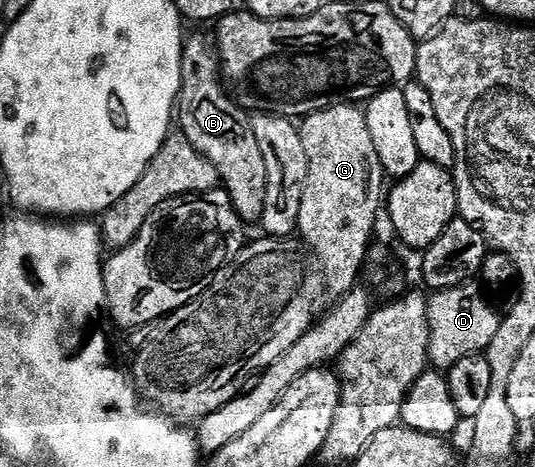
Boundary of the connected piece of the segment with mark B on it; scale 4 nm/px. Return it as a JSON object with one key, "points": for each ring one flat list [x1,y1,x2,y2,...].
{"points":[[193,33,181,43,181,91,177,94,175,117,179,122,180,132,195,147,195,151,209,160,215,167,220,184,225,194,231,199,233,210,242,222,260,222,263,215,263,203,267,199,267,166,263,164,263,155,259,151,259,142,255,140,255,131,249,126,250,114,242,109,229,96,221,76,221,58,217,56,217,43,212,36,205,33]]}

